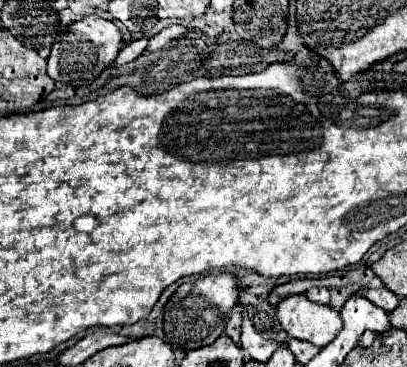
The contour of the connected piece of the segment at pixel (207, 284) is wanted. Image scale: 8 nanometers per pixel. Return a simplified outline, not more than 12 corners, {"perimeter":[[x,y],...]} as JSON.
{"perimeter":[[231,273],[183,283],[163,307],[165,341],[183,351],[221,337],[237,303]]}

